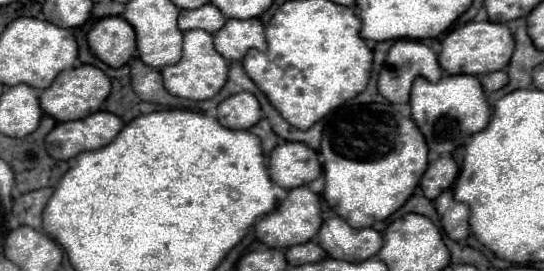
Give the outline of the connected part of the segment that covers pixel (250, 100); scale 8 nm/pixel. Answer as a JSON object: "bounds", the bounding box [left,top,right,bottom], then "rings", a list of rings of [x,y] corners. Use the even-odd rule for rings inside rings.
{"bounds":[217,92,261,130],"rings":[[[239,92],[217,106],[217,120],[225,128],[247,130],[261,120],[261,106],[251,92]]]}

